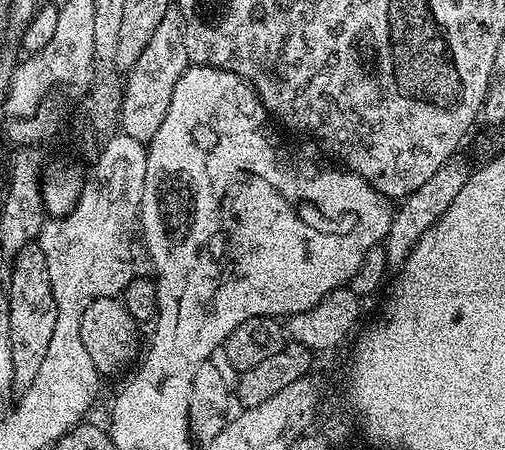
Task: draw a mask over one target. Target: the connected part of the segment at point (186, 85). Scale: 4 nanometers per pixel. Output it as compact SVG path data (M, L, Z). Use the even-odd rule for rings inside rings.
M190 66L178 78L178 86L174 86L174 98L170 102L170 110L166 110L166 118L162 118L162 126L158 126L158 134L148 141L146 147L146 178L142 186L142 202L138 217L138 232L144 235L144 248L152 259L152 268L156 289L158 290L158 310L154 327L158 330L168 328L168 324L180 324L180 320L196 316L203 310L210 317L209 324L183 324L180 328L180 377L182 390L187 392L192 385L194 370L197 364L203 364L213 359L218 350L223 349L224 339L229 336L246 318L255 316L274 316L287 318L296 312L313 308L324 296L329 296L336 288L343 288L351 281L353 274L362 266L366 258L366 250L377 247L390 230L390 222L394 208L389 197L383 196L370 182L366 182L358 174L349 172L343 167L319 168L316 164L306 161L296 161L292 152L280 141L277 129L270 123L268 111L258 98L258 94L247 80L236 76L233 72L217 68L201 68Z

